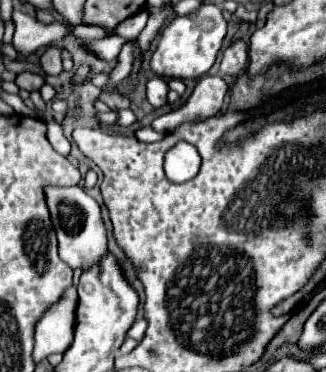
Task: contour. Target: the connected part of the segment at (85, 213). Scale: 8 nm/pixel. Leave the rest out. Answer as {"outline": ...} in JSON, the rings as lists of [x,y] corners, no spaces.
{"outline":[[[80,185],[46,187],[46,201],[52,215],[52,225],[58,235],[58,255],[68,267],[86,271],[102,257],[106,257],[108,239],[106,239],[106,227],[102,221],[102,209]]]}

